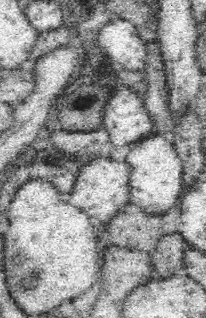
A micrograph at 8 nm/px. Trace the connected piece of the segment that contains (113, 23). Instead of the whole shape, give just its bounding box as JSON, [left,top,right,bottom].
[99,17,148,96]

